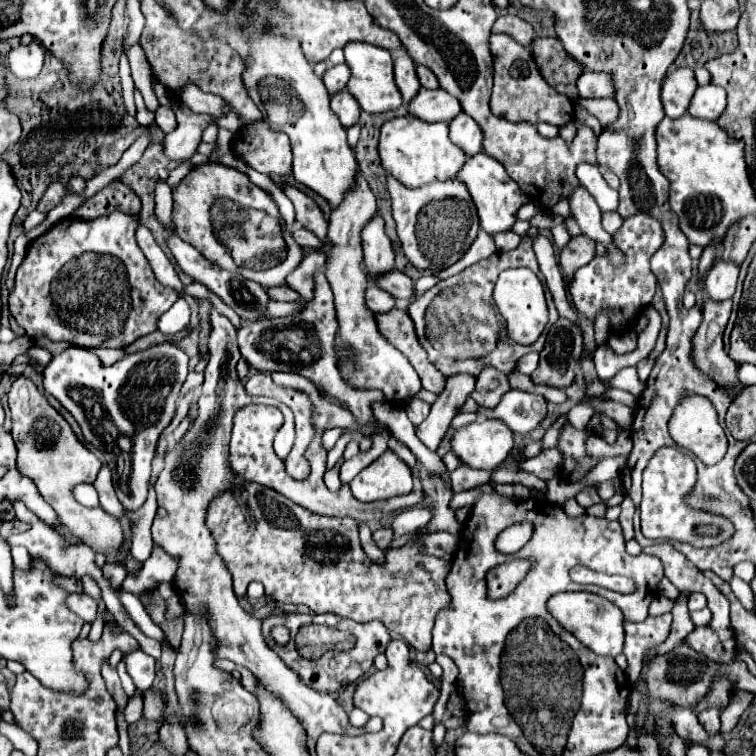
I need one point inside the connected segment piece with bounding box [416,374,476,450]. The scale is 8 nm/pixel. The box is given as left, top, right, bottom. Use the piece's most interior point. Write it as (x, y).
(457, 388)

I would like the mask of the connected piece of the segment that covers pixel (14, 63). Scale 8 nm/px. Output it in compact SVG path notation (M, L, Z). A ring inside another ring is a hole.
M32 42L32 44L20 44L18 48L12 48L8 54L8 68L10 72L20 78L36 78L44 64L44 50Z

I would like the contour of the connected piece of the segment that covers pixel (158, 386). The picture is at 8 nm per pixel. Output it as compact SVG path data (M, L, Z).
M158 344L144 352L128 354L112 366L104 366L86 348L70 346L44 366L44 390L76 418L86 442L108 456L104 462L112 470L114 488L126 512L134 512L146 502L156 442L174 416L186 374L188 356L176 344Z

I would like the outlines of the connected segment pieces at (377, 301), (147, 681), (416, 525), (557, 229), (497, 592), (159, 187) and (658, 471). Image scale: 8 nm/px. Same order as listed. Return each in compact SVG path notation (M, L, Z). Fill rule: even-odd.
M370 286L366 290L366 306L374 312L374 314L380 314L380 312L390 312L394 308L394 298L384 292L382 288L376 288L376 286Z
M134 648L134 650L124 654L124 664L126 664L126 670L128 670L128 674L134 680L138 690L146 690L152 686L154 664L156 664L156 660L152 656L142 652L140 648Z
M410 508L410 510L404 510L396 516L396 520L392 522L392 530L394 530L394 536L402 536L406 532L412 532L412 530L420 530L426 526L426 522L430 520L430 510L428 508Z
M562 222L562 224L558 224L558 226L554 226L550 232L552 232L554 244L556 244L558 248L562 248L562 246L570 240L570 234L568 234L568 230L566 230L566 224L564 224L564 222Z
M510 560L506 564L492 568L486 576L488 598L500 600L502 596L508 596L508 592L512 592L512 588L516 588L516 584L524 580L528 568L532 568L530 560Z
M157 181L155 187L155 213L160 220L160 224L172 232L172 208L173 208L173 198L172 189L165 181Z
M674 446L660 448L648 462L642 474L642 534L646 538L662 538L662 540L678 540L686 542L694 547L712 547L726 541L734 534L733 524L722 516L706 514L688 508L682 498L686 492L692 490L696 482L696 464L692 458L682 454ZM698 526L719 526L720 533L717 536L699 536L696 534Z

